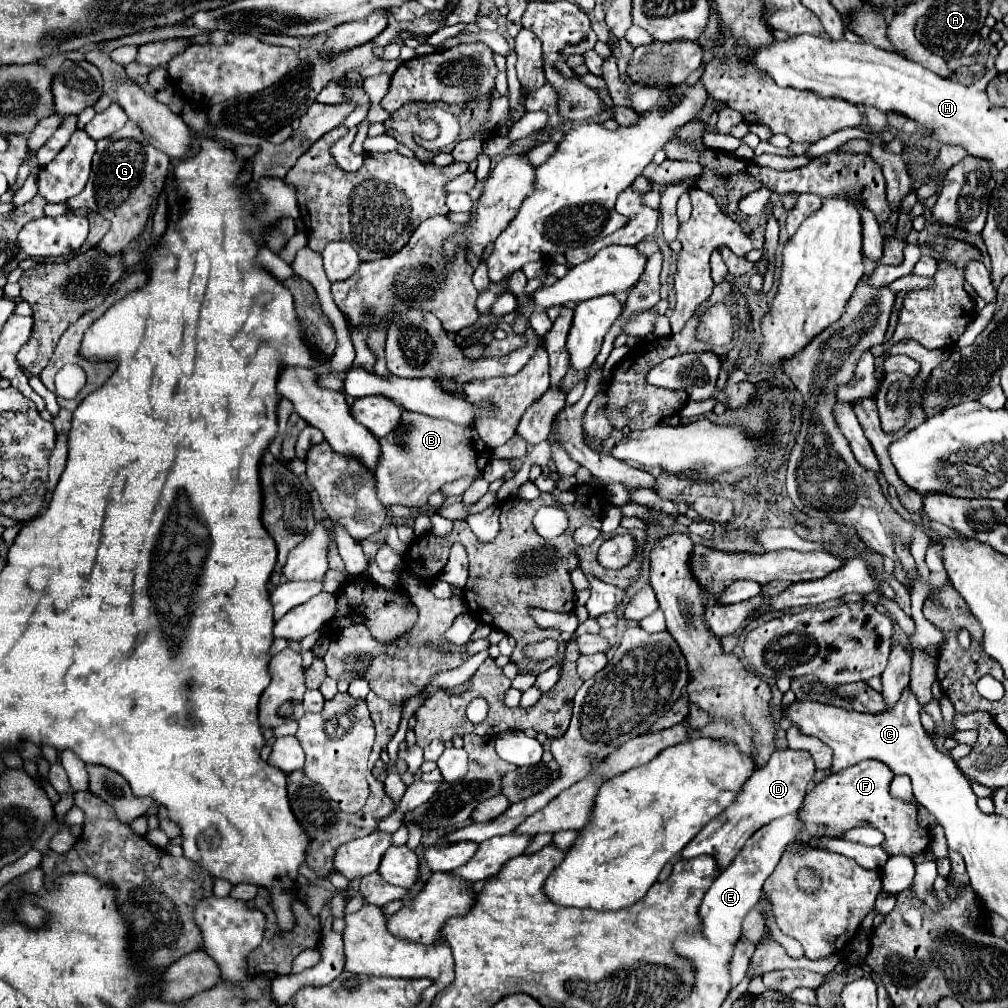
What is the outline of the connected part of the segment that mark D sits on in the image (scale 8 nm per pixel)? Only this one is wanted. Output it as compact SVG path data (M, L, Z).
M775 750L769 764L763 770L755 770L751 778L739 790L735 802L723 810L717 818L713 818L683 850L681 858L695 858L701 854L709 854L717 860L719 870L725 870L733 858L739 854L743 844L765 824L793 814L803 804L803 796L807 792L807 784L815 774L815 764L811 754L801 750Z

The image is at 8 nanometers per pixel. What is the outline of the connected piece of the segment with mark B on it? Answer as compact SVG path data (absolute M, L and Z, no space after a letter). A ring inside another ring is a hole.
M403 410L399 426L391 434L379 438L379 444L381 454L375 468L375 478L379 500L387 508L393 504L421 508L427 504L427 498L443 484L463 476L479 478L491 458L487 444L479 438L477 432L473 432L473 428L417 412L413 412L409 418L407 410Z

